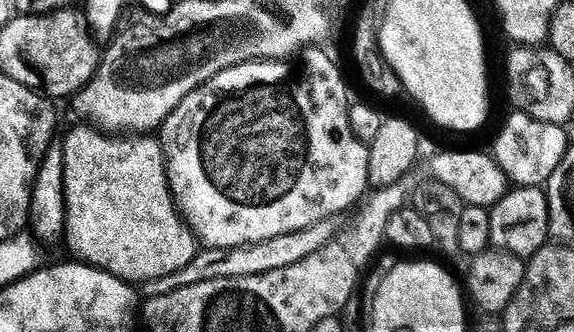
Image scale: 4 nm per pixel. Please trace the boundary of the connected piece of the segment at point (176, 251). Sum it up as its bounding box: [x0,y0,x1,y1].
[63,125,197,283]

